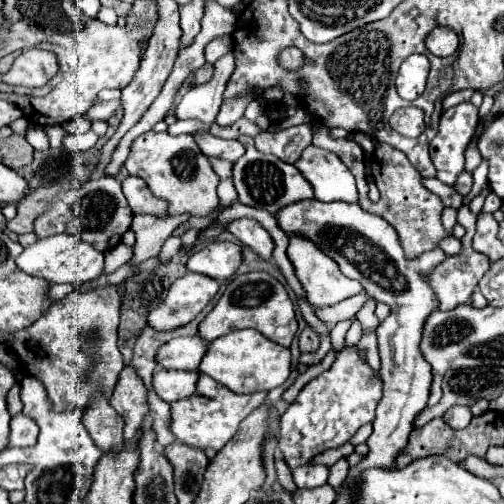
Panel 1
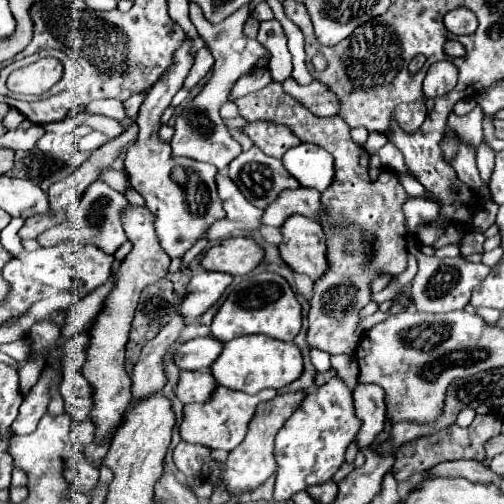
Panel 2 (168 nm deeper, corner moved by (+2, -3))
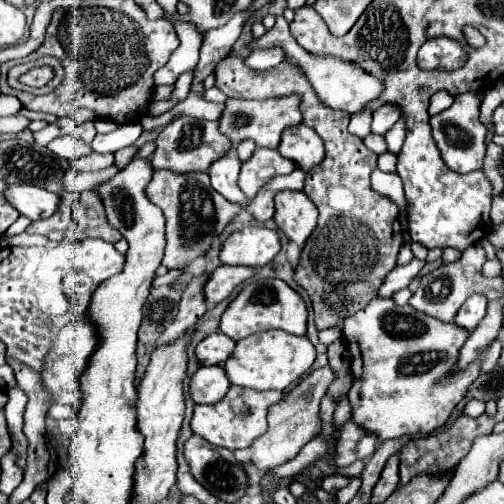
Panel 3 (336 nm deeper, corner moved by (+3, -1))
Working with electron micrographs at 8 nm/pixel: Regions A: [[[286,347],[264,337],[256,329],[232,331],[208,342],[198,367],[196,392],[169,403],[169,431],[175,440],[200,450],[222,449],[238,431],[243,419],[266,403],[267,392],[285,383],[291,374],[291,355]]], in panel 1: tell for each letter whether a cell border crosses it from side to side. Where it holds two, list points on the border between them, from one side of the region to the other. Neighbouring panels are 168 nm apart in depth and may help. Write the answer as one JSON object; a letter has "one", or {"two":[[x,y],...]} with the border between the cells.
{"A":{"two":[[198,372],[207,374],[238,393],[251,393],[255,390],[264,390],[266,392]]}}

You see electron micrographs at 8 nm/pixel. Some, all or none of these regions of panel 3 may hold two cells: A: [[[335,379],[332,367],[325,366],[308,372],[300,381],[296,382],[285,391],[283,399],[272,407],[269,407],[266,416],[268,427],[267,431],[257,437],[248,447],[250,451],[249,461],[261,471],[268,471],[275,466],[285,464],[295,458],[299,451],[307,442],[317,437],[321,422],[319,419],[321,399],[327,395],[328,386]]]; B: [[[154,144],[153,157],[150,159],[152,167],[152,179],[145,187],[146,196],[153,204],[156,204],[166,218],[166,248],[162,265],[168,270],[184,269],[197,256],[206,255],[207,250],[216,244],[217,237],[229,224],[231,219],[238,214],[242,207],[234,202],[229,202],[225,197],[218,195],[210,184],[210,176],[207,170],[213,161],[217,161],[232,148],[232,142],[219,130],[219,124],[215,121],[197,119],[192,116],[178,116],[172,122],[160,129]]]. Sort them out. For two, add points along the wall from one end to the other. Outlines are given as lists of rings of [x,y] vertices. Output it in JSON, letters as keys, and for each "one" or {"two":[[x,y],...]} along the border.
{"A":"one","B":{"two":[[152,171],[162,168],[179,174],[187,171],[206,171]]}}

